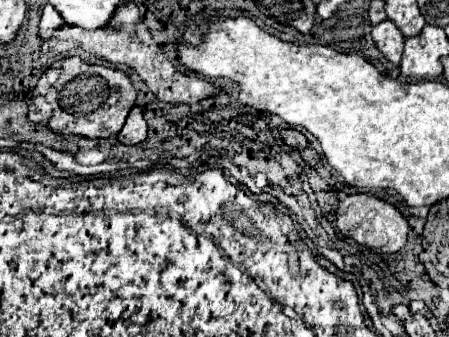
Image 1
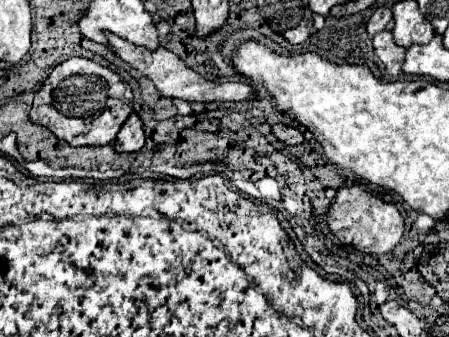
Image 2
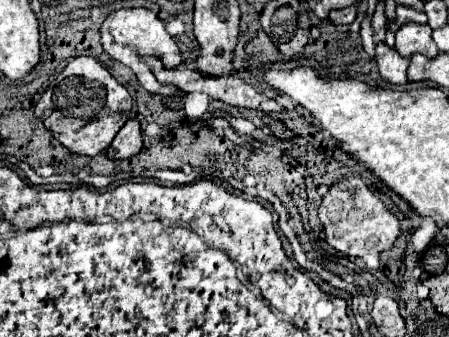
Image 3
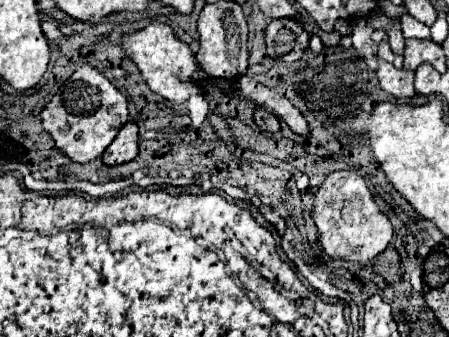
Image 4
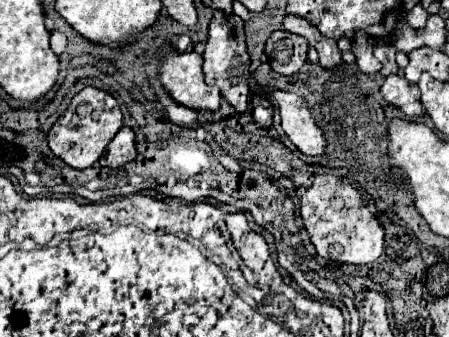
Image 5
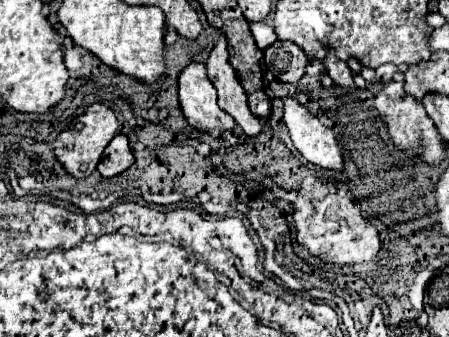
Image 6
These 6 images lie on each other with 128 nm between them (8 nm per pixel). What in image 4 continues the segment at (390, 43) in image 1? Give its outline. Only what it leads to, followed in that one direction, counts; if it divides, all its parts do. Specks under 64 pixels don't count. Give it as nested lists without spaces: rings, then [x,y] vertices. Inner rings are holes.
[[[380,60],[376,76],[380,80],[382,90],[390,92],[396,98],[410,98],[414,96],[414,78],[410,78],[410,72],[406,68],[396,68],[392,62]]]

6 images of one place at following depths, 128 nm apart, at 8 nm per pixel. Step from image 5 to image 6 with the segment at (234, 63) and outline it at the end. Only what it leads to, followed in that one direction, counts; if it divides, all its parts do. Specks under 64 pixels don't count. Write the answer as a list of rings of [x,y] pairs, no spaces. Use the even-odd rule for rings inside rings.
[[[224,32],[218,34],[218,42],[214,44],[206,60],[206,70],[208,70],[210,82],[218,90],[218,106],[224,108],[228,114],[232,114],[232,118],[240,124],[244,134],[256,136],[262,130],[262,122],[248,108],[246,92],[228,58]]]

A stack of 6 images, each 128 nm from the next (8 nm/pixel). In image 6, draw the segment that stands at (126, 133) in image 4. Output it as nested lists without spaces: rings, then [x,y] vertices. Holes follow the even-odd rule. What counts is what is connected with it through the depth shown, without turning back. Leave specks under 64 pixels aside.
[[[116,134],[104,150],[104,156],[98,164],[98,172],[104,178],[112,178],[112,176],[124,172],[126,168],[130,168],[132,162],[134,162],[134,154],[130,150],[128,138],[124,134]]]

